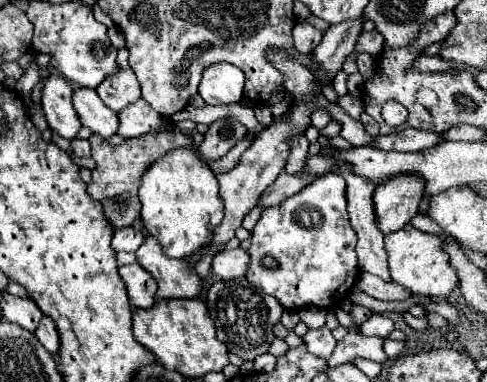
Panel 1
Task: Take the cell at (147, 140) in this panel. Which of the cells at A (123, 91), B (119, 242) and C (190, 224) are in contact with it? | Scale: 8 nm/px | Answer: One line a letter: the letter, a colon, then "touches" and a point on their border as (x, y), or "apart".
A: apart
B: touches (122, 228)
C: touches (149, 166)

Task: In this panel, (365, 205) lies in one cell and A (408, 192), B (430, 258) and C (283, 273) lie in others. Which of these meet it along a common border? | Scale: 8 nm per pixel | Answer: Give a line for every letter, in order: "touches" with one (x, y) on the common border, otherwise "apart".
A: touches (374, 213)
B: touches (387, 258)
C: touches (349, 219)

